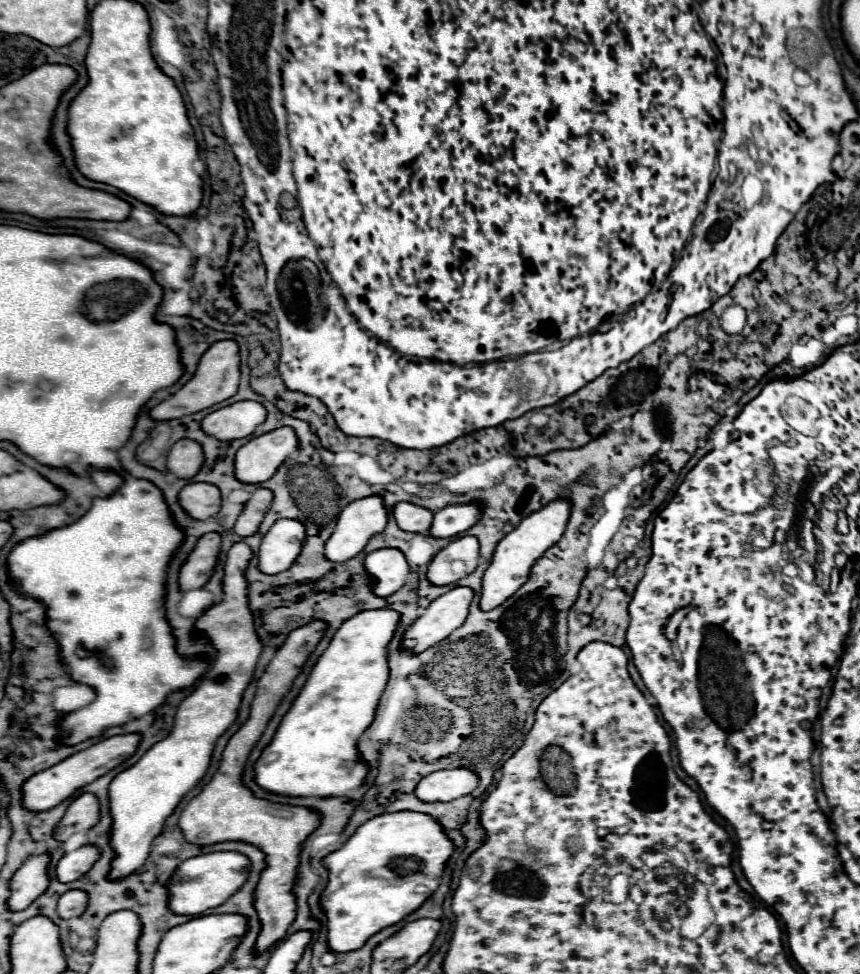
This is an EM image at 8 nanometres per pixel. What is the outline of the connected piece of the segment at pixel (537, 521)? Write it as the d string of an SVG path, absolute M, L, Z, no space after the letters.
M564 499L552 501L540 511L534 511L532 515L522 519L522 523L496 545L492 561L482 577L482 593L480 593L480 603L478 603L482 611L496 609L508 597L512 597L514 591L518 591L518 587L526 583L530 567L536 563L536 559L542 557L544 551L550 549L554 543L558 543L558 539L562 537L568 517L570 517L570 503Z

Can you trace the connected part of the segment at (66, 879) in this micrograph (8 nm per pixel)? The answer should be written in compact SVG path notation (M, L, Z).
M86 845L72 853L66 853L56 865L56 879L60 883L70 883L80 879L90 869L90 863L94 863L94 855L98 855L98 851Z

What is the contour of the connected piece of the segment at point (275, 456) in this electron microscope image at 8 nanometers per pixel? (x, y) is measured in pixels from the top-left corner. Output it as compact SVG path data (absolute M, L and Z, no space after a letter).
M280 427L254 437L236 451L234 475L240 483L260 485L268 481L296 449L298 439L290 427Z

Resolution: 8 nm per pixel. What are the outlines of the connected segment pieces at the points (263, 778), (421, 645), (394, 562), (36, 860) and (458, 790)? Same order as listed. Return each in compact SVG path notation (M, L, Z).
M392 609L360 611L346 619L334 633L328 649L318 657L304 687L282 717L272 741L254 763L254 781L268 793L286 797L344 797L364 783L368 767L360 761L356 739L370 727L374 711L388 681L386 647L398 625L398 613Z
M454 587L434 599L424 609L424 613L404 631L402 649L410 653L422 653L446 639L464 623L472 597L474 591L470 591L468 587Z
M378 549L378 551L372 551L366 555L364 559L364 569L370 577L374 577L372 581L372 593L378 595L378 597L390 597L394 591L398 591L406 579L408 579L408 573L410 573L410 567L404 559L404 555L400 551L394 551L394 549Z
M46 855L26 859L26 863L10 879L10 897L6 907L10 911L24 911L48 887Z
M470 769L436 771L426 775L414 789L414 795L424 803L446 803L472 793L478 785L478 777Z

